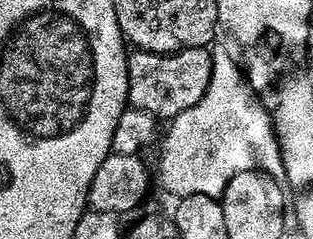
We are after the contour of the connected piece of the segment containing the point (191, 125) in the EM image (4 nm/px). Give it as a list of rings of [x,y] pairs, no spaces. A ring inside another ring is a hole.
[[[213,46],[210,85],[198,105],[190,105],[186,113],[178,113],[167,124],[164,145],[160,149],[160,183],[172,197],[202,193],[202,197],[219,199],[224,194],[230,177],[247,171],[265,171],[275,183],[287,184],[286,169],[280,156],[280,146],[272,128],[272,118],[262,101],[253,93],[247,77],[240,70],[239,63],[232,58],[227,46]]]

